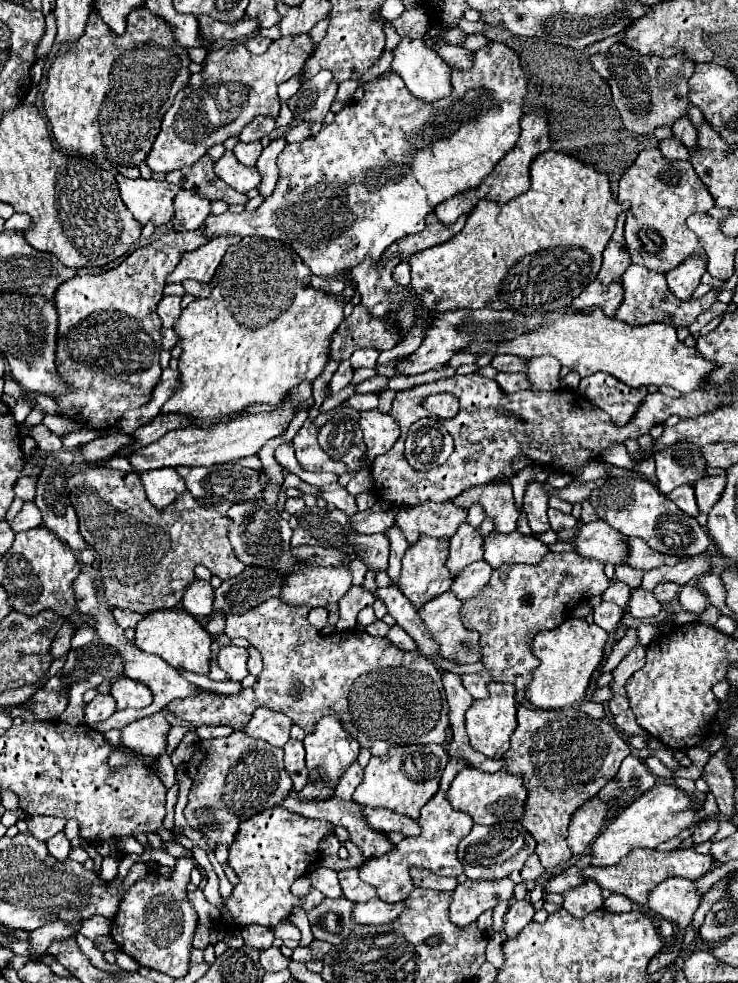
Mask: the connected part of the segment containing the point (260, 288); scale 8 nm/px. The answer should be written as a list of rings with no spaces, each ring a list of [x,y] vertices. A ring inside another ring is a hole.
[[[243,237],[237,245],[231,245],[221,261],[221,265],[217,267],[213,279],[211,279],[211,295],[207,299],[195,299],[187,309],[183,309],[179,321],[177,321],[177,335],[179,335],[179,343],[183,347],[183,353],[179,357],[179,371],[181,371],[181,387],[173,393],[173,397],[163,405],[163,413],[181,413],[181,415],[189,415],[193,417],[193,425],[195,427],[211,427],[215,423],[225,423],[229,421],[235,413],[245,411],[245,407],[253,405],[253,403],[267,403],[267,405],[279,405],[287,393],[299,385],[301,381],[313,381],[315,377],[321,375],[321,371],[325,369],[327,361],[329,361],[329,345],[331,345],[331,335],[335,333],[335,329],[339,327],[339,323],[345,319],[343,317],[343,307],[351,301],[351,297],[355,295],[353,291],[353,279],[347,279],[347,285],[343,289],[343,293],[339,295],[329,295],[321,289],[315,289],[311,285],[311,271],[309,267],[303,263],[303,259],[291,251],[289,245],[275,241],[275,239],[265,239],[265,237]]]

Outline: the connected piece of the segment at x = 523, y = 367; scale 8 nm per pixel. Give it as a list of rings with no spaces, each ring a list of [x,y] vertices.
[[[495,355],[491,361],[491,367],[495,367],[497,371],[507,371],[507,373],[525,373],[527,371],[527,361],[523,357],[515,357],[515,355]]]

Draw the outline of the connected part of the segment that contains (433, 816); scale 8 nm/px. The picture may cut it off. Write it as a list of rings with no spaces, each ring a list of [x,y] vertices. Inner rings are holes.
[[[453,759],[445,771],[443,771],[443,779],[441,779],[441,787],[435,793],[435,797],[421,809],[421,817],[417,819],[421,833],[417,837],[405,837],[399,845],[393,847],[391,853],[381,855],[381,857],[373,857],[367,859],[361,865],[361,879],[369,885],[373,885],[377,889],[377,897],[385,903],[397,903],[399,895],[407,897],[411,893],[411,885],[403,887],[403,881],[411,883],[409,877],[409,869],[411,867],[423,867],[433,871],[435,875],[443,875],[443,877],[459,877],[463,873],[463,865],[457,859],[457,845],[459,841],[469,835],[471,827],[473,827],[473,819],[469,815],[463,815],[461,811],[455,811],[449,803],[447,803],[447,787],[449,781],[455,779],[455,775],[465,767],[463,761]],[[401,887],[401,889],[399,889]]]

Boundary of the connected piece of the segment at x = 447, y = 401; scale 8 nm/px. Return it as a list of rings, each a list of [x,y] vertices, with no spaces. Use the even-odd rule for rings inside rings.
[[[433,393],[425,397],[421,405],[439,419],[451,419],[459,411],[459,403],[451,393]]]

